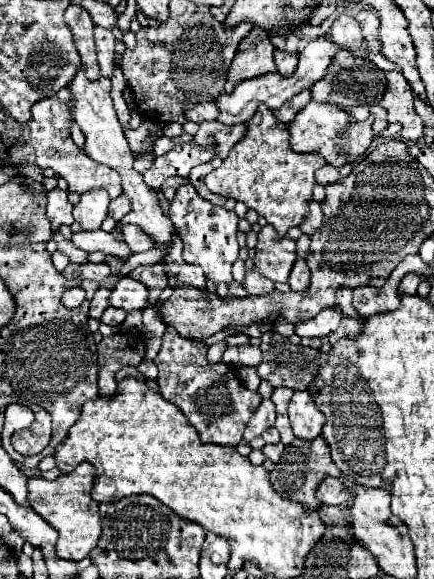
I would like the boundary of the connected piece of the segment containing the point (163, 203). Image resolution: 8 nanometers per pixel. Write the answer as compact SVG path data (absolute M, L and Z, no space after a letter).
M195 142L191 144L177 144L173 146L167 154L155 158L151 168L143 172L145 184L158 194L160 206L163 208L165 215L169 216L169 201L163 198L161 186L169 176L189 176L193 166L199 166L203 162L211 162L217 156L215 148L203 148Z

